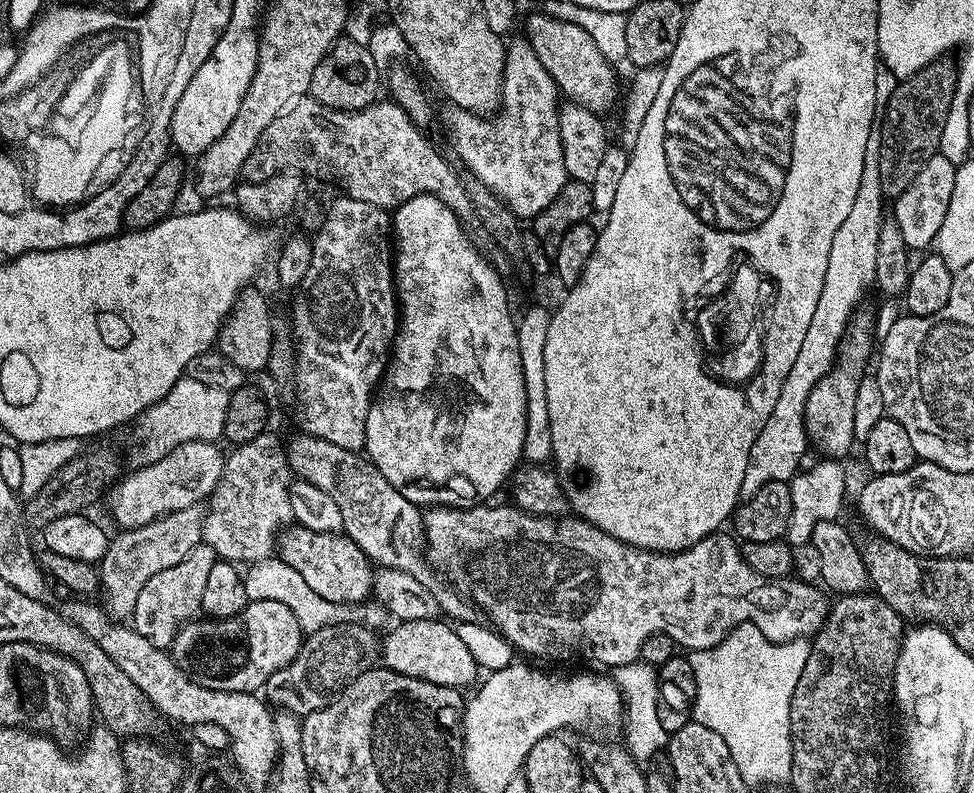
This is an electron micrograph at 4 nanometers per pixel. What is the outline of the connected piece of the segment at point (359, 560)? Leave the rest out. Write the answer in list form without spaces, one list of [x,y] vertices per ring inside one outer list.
[[[292,526],[287,532],[282,540],[282,558],[290,566],[294,566],[294,570],[298,570],[302,578],[306,578],[306,584],[310,586],[310,590],[314,590],[314,594],[329,602],[348,605],[367,601],[373,595],[373,561],[369,560],[367,554],[348,535],[321,532],[307,526]]]

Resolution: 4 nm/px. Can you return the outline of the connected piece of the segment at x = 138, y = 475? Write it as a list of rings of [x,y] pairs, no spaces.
[[[210,440],[188,442],[163,459],[147,463],[144,466],[146,468],[140,469],[133,476],[125,475],[106,496],[113,518],[121,524],[119,527],[127,530],[146,526],[161,516],[169,516],[171,512],[203,505],[203,500],[207,501],[219,489],[220,480],[224,476],[226,456],[216,447]]]

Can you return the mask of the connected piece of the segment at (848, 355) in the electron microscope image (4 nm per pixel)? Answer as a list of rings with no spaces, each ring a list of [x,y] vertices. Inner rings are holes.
[[[857,311],[849,319],[848,327],[844,329],[844,337],[840,340],[839,353],[831,371],[813,386],[812,392],[805,400],[804,425],[807,427],[807,439],[828,458],[844,458],[851,450],[852,444],[857,443],[854,434],[855,398],[858,386],[865,375],[864,367],[868,359],[873,359],[874,344],[874,316],[870,311]],[[846,455],[846,456],[844,456]]]

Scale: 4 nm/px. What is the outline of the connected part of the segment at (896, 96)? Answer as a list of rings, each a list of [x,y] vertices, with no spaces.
[[[951,59],[935,60],[930,66],[922,69],[918,74],[901,79],[888,100],[888,105],[882,110],[882,119],[878,127],[882,134],[880,147],[880,178],[885,197],[897,198],[914,182],[919,171],[926,166],[928,159],[939,153],[940,139],[944,133],[944,123],[950,114],[950,106],[956,98],[956,82],[958,68]]]

